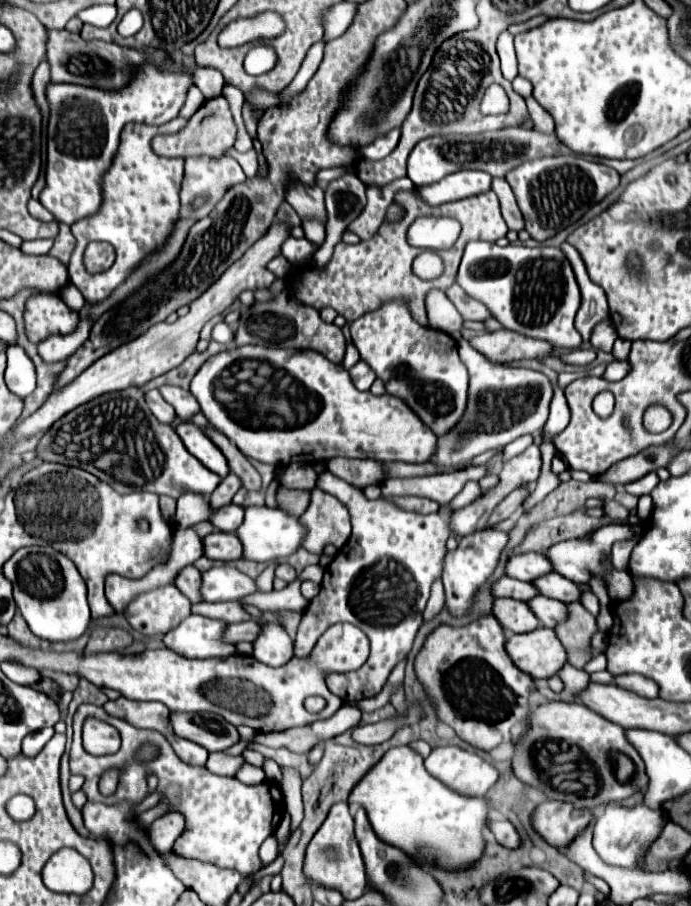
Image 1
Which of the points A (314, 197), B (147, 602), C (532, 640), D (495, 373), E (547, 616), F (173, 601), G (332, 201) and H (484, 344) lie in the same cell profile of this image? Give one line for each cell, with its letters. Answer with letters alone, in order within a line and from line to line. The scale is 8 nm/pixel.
A
B F
C
D
E
G
H

